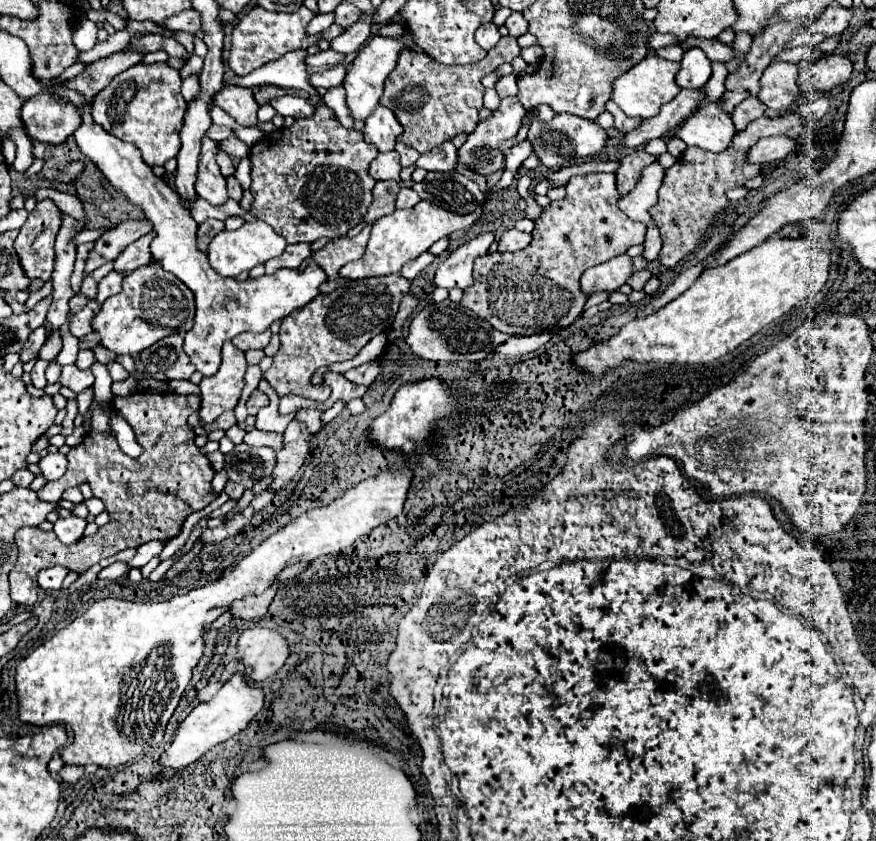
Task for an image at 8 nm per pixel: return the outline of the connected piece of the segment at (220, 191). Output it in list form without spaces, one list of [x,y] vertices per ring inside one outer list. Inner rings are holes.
[[[210,138],[202,140],[196,194],[208,200],[210,204],[224,204],[228,200],[226,180],[220,174],[220,168],[216,164],[216,142],[212,142]]]

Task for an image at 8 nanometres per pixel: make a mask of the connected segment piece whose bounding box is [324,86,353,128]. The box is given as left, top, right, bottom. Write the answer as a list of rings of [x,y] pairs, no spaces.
[[[343,86],[329,88],[324,95],[324,100],[328,107],[332,107],[344,127],[347,128],[347,122],[353,123],[350,120],[350,111],[347,109],[345,102],[345,89]]]

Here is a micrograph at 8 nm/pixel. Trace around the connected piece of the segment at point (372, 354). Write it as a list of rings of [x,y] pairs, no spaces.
[[[382,332],[382,334],[379,334],[370,340],[370,342],[368,342],[368,344],[366,344],[353,359],[346,362],[334,363],[332,366],[329,366],[328,369],[329,371],[343,374],[352,368],[376,360],[382,354],[382,351],[385,349],[386,344],[386,334],[385,332]]]

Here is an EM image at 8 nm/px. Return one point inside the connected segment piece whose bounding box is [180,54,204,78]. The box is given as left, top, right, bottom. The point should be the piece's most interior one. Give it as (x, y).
(194, 64)

